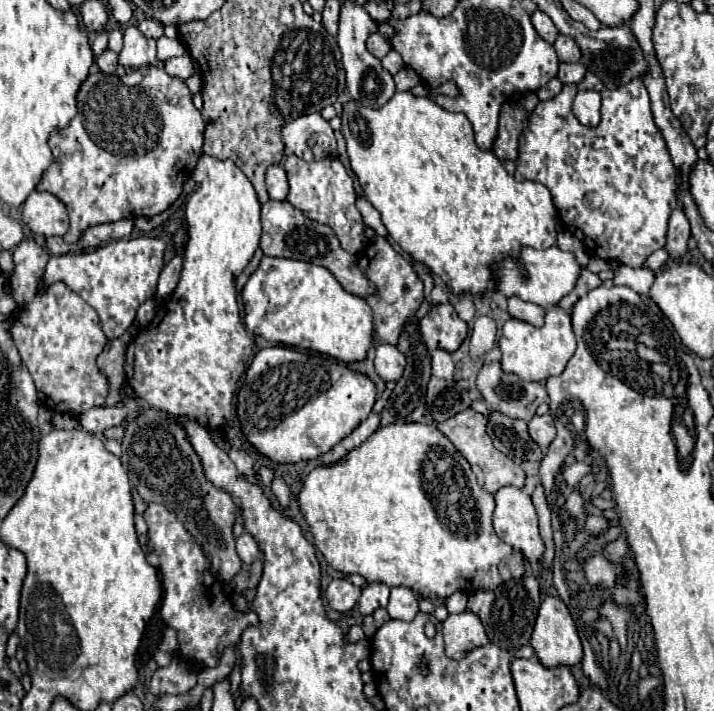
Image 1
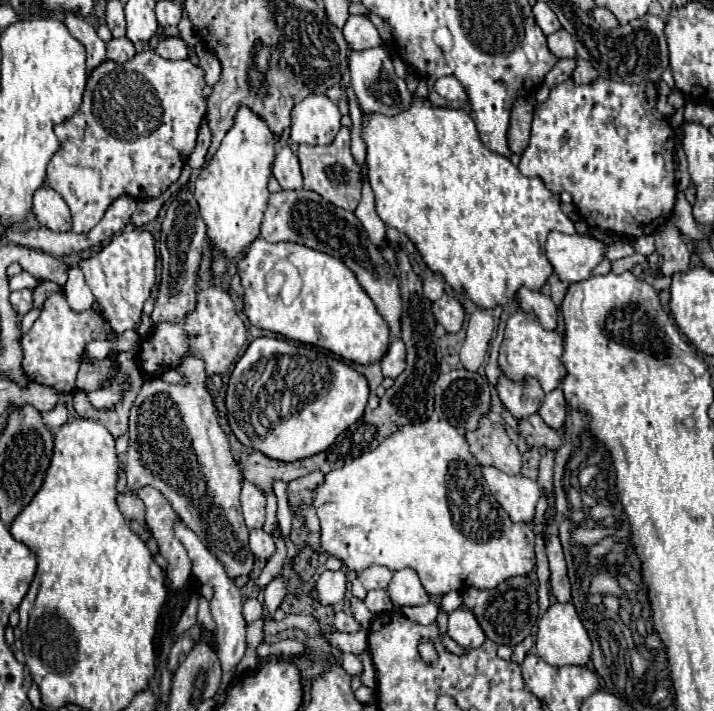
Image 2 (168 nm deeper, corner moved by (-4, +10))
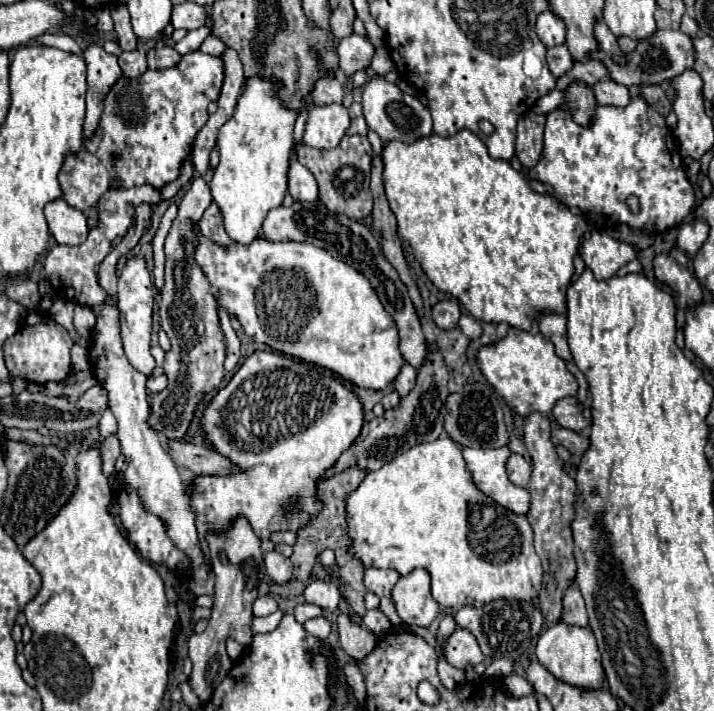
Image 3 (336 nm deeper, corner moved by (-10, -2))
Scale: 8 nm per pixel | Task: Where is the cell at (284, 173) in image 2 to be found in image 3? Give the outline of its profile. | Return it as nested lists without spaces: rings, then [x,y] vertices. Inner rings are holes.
[[[291,160],[289,168],[289,194],[297,202],[315,202],[319,198],[319,186],[315,176],[297,160]]]

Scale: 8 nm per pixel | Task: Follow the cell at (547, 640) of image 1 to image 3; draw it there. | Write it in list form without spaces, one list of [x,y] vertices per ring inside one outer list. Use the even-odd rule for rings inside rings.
[[[557,622],[541,634],[541,638],[537,640],[535,654],[537,654],[537,660],[561,682],[567,682],[571,686],[585,688],[585,690],[597,690],[603,686],[601,654],[597,650],[595,636],[589,628],[579,628],[579,626]]]

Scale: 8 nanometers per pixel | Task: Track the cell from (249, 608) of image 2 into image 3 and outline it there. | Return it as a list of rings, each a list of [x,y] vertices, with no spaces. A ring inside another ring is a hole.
[[[271,594],[257,598],[255,604],[253,604],[253,614],[255,616],[267,616],[267,614],[271,614],[275,610],[277,610],[277,602],[275,602],[275,598]]]

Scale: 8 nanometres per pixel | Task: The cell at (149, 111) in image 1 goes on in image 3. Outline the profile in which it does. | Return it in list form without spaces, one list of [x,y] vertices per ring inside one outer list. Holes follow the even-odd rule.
[[[195,50],[195,52],[189,52],[181,58],[181,62],[173,68],[167,68],[167,70],[147,70],[143,76],[139,78],[119,78],[115,82],[115,86],[111,88],[111,92],[107,94],[105,98],[105,110],[103,110],[103,116],[101,116],[101,122],[99,122],[99,128],[95,132],[95,136],[91,140],[85,140],[81,150],[77,154],[69,154],[65,158],[65,164],[59,172],[59,184],[61,184],[61,190],[63,190],[63,200],[67,200],[71,206],[79,208],[85,216],[87,216],[87,222],[89,226],[95,226],[97,224],[97,202],[99,198],[107,192],[107,188],[111,186],[125,186],[125,188],[131,188],[131,186],[141,186],[141,184],[151,184],[155,188],[163,188],[167,182],[173,182],[177,176],[179,176],[179,168],[183,164],[183,160],[187,158],[189,154],[189,144],[193,148],[193,142],[195,142],[195,136],[197,132],[201,130],[201,126],[207,122],[207,106],[213,98],[219,98],[219,92],[221,92],[221,84],[223,84],[223,60],[219,60],[219,56],[211,56],[211,54],[203,54],[201,50]]]

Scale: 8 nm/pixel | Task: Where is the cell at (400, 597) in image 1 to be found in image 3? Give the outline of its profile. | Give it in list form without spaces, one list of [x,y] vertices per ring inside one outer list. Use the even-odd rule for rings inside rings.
[[[415,568],[407,576],[401,576],[397,580],[393,592],[391,592],[391,598],[395,602],[395,608],[397,608],[399,618],[407,626],[431,626],[431,622],[439,614],[439,604],[431,596],[431,576],[429,576],[429,572],[425,568]]]

